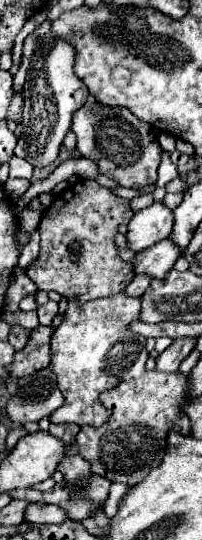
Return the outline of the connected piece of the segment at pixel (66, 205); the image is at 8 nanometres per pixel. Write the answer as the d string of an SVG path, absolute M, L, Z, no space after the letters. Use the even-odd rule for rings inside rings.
M79 179L59 193L51 207L45 209L39 223L41 251L39 257L27 267L27 277L41 291L57 291L67 299L81 295L81 301L125 291L135 273L131 263L125 263L119 257L115 235L117 227L131 221L131 217L133 209L127 199L117 197L95 179Z

